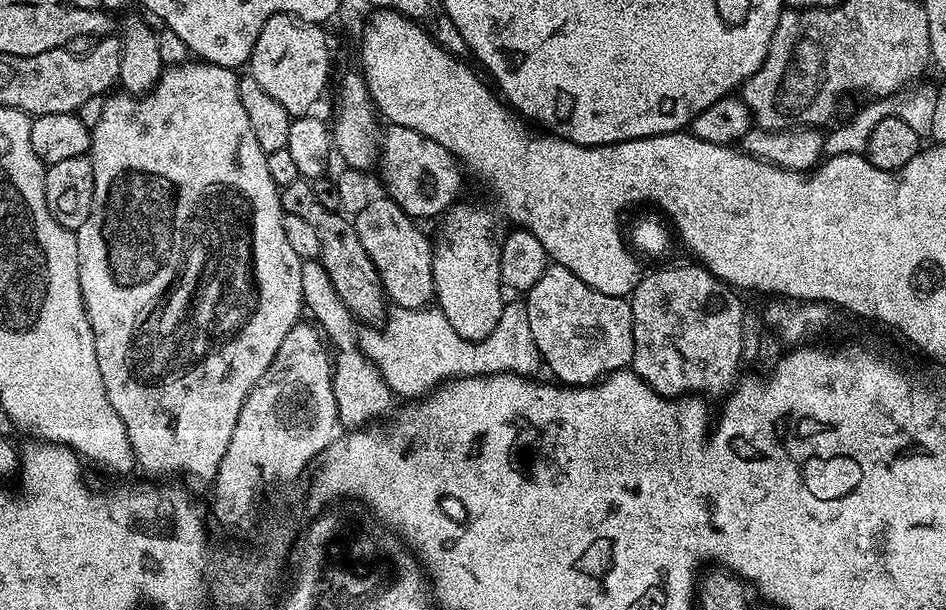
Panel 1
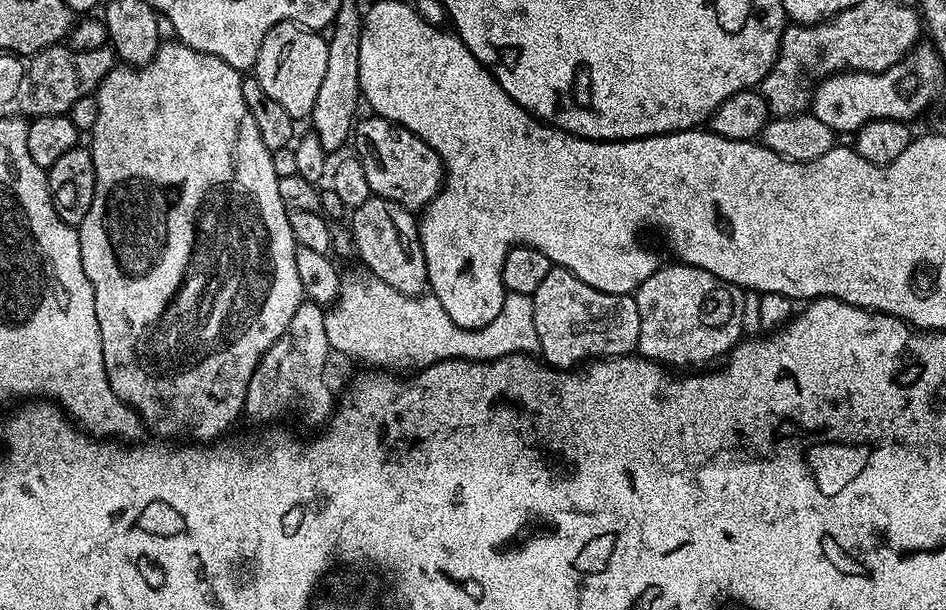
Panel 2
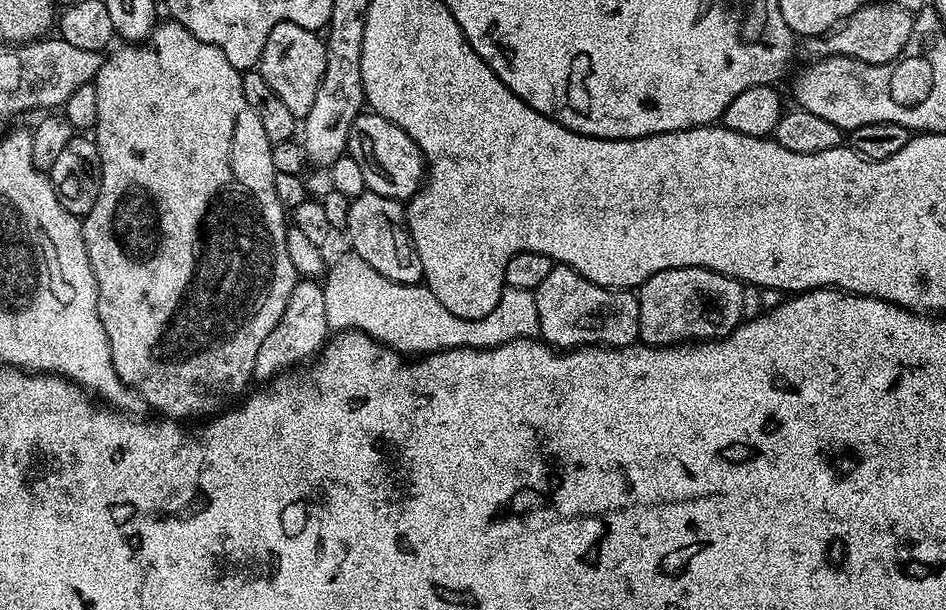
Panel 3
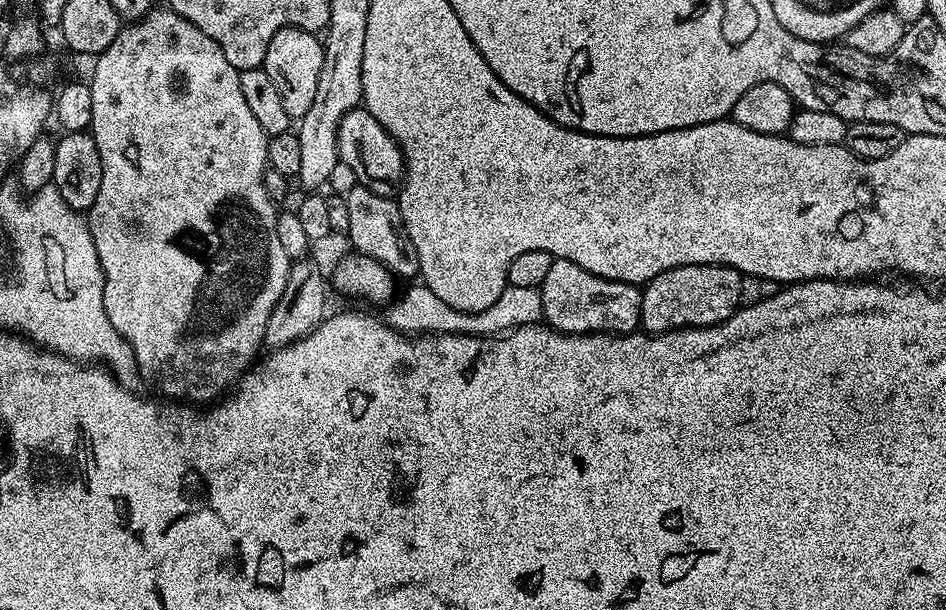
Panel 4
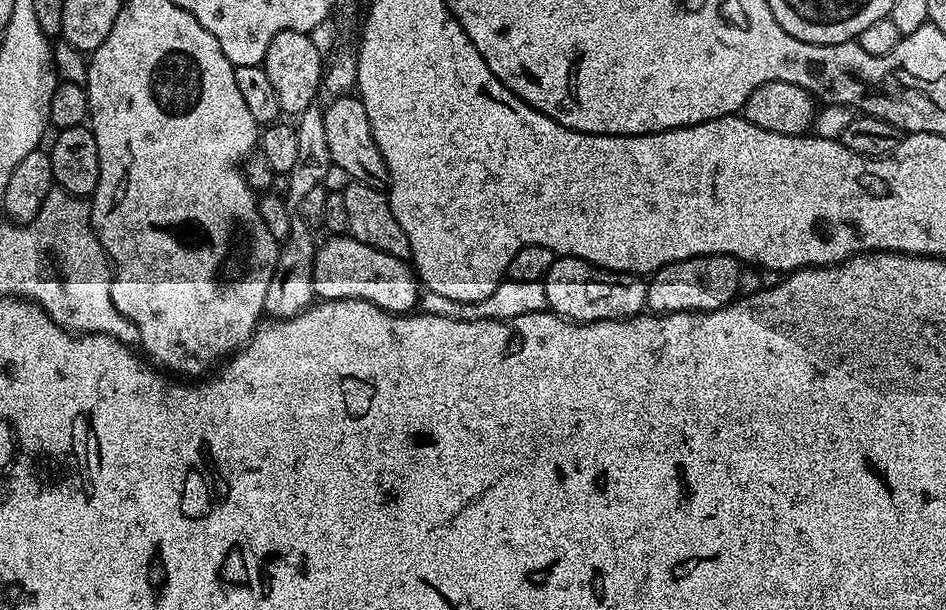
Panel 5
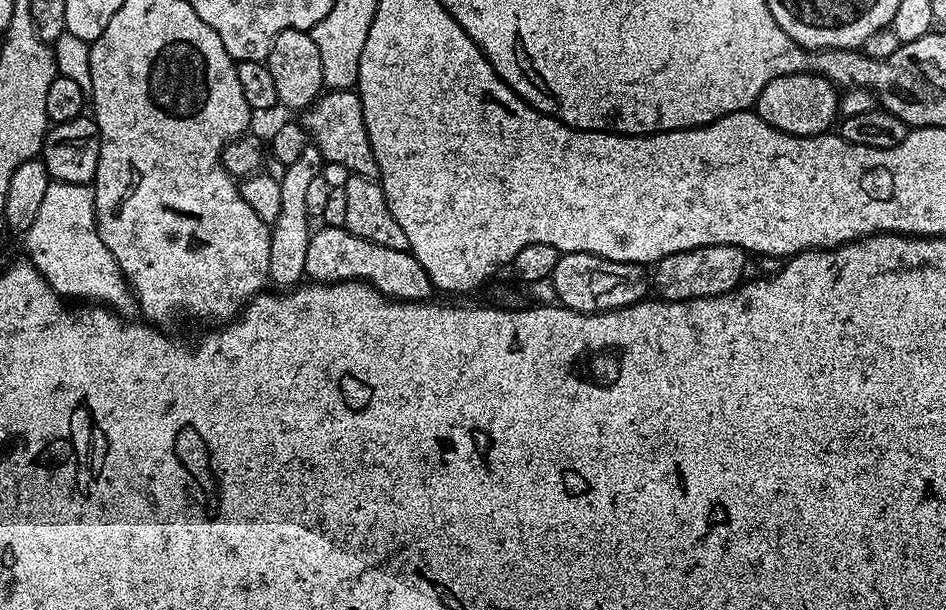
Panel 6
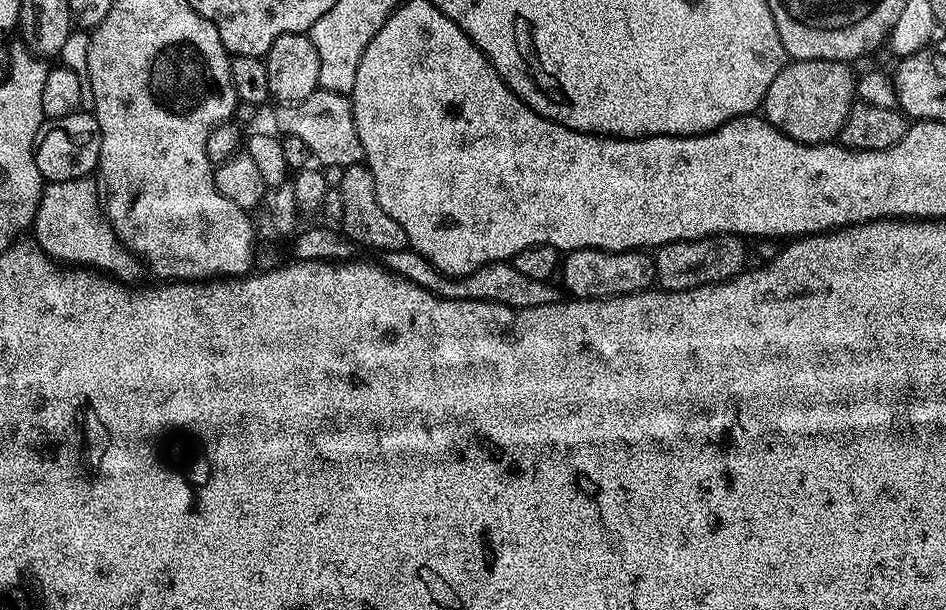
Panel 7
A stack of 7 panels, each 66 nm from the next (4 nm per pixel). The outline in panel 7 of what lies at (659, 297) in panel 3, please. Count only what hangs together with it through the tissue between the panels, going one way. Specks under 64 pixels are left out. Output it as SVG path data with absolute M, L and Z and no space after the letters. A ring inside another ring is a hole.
M703 236L701 240L679 240L673 244L663 244L661 248L655 249L654 259L656 261L655 283L666 292L691 292L693 290L707 289L710 284L726 284L735 276L745 271L744 259L748 252L744 249L745 241L739 236Z

